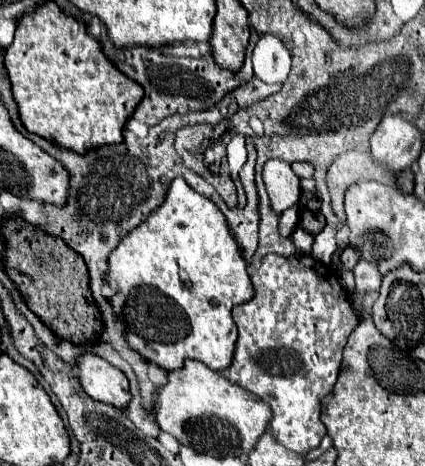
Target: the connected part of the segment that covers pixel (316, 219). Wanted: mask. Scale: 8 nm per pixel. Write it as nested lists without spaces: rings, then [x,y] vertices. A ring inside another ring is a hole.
[[[303,211],[299,227],[305,229],[307,233],[311,233],[311,235],[317,235],[325,227],[325,217],[319,211]]]

